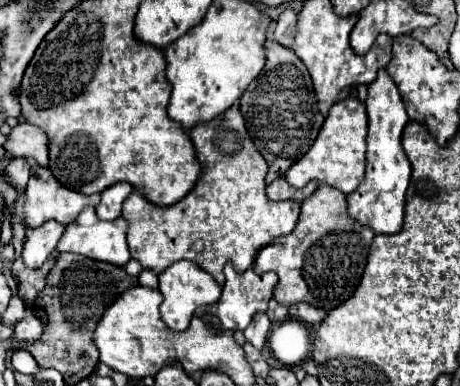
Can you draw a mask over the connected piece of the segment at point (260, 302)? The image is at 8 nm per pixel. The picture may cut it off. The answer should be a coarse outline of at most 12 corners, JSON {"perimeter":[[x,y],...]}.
{"perimeter":[[225,266],[225,286],[213,314],[221,330],[245,330],[267,312],[277,274],[243,274]]}

